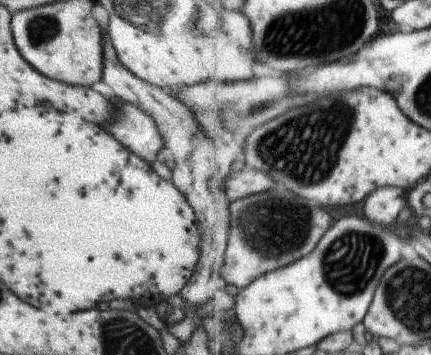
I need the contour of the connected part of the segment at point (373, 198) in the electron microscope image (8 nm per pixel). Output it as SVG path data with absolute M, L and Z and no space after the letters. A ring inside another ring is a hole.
M397 186L381 187L364 201L364 214L371 222L393 228L399 214L405 210L405 190Z

